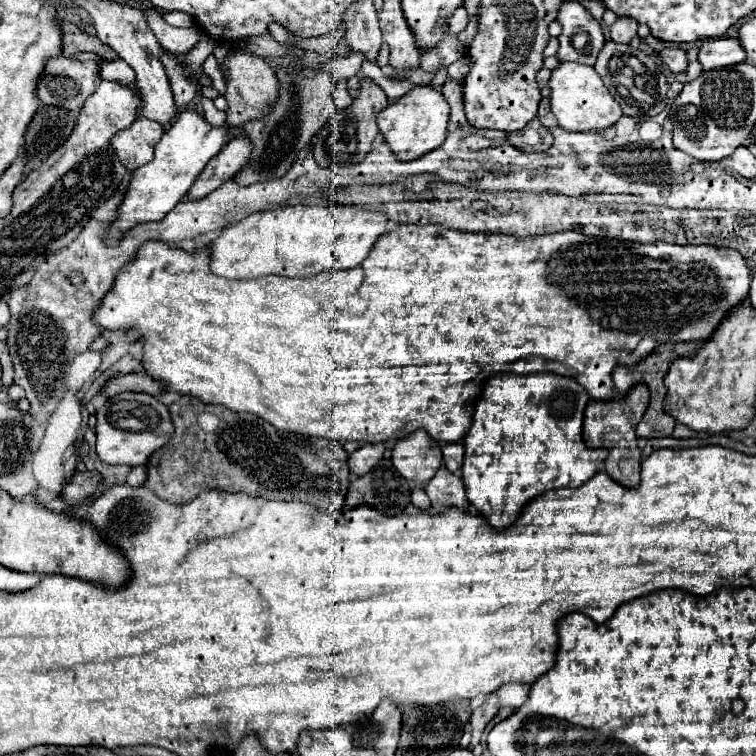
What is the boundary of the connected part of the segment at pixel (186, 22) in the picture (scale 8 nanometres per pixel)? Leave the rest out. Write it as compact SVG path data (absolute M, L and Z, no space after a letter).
M166 12L163 14L163 18L171 26L191 26L193 24L193 18L189 18L185 12Z

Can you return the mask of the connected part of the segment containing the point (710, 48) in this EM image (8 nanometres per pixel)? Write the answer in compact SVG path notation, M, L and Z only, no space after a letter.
M735 38L705 40L699 48L697 60L701 62L703 70L715 70L721 66L733 66L745 62L745 50Z

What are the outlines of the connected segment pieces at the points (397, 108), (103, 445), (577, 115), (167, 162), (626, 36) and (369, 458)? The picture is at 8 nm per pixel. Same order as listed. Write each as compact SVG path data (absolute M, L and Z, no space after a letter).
M415 84L405 96L391 102L377 114L377 126L399 160L415 160L443 144L447 136L449 104L431 84Z
M123 392L109 398L97 410L97 456L107 464L145 464L149 456L169 440L171 434L173 422L169 410L151 394Z
M563 62L551 70L551 78L547 86L551 88L551 94L549 94L551 112L557 118L557 126L561 126L563 130L569 130L569 132L605 130L621 118L621 108L617 100L609 94L607 86L601 82L599 74L591 66Z
M193 108L181 110L173 126L163 134L161 142L155 146L155 158L131 174L125 200L109 232L109 240L115 242L117 236L123 234L123 230L133 228L135 224L161 220L189 192L193 182L209 164L209 160L215 158L221 148L225 148L235 138L235 132L237 128L229 122L223 126L211 126L201 112Z
M617 18L617 22L611 26L611 40L619 44L629 44L631 38L637 34L637 22L631 18Z
M363 444L349 456L349 470L353 476L367 474L381 458L385 444Z

